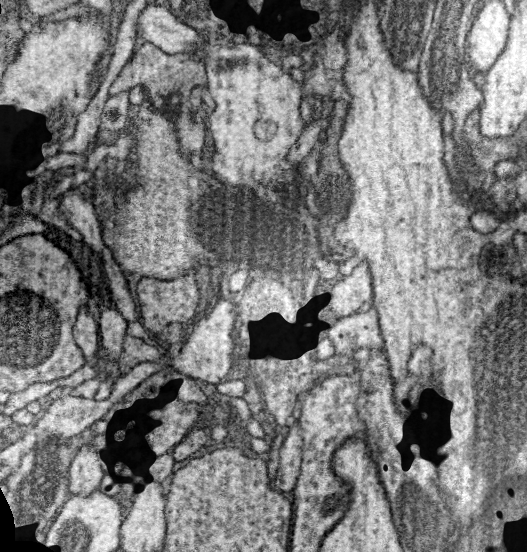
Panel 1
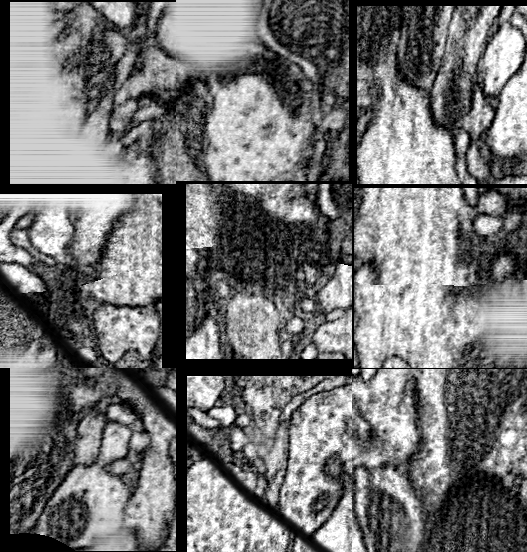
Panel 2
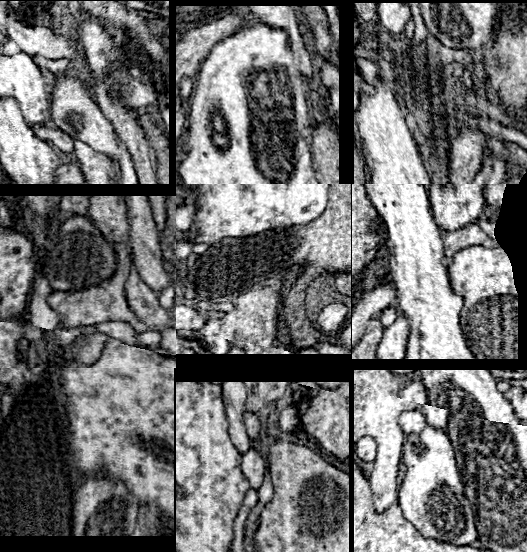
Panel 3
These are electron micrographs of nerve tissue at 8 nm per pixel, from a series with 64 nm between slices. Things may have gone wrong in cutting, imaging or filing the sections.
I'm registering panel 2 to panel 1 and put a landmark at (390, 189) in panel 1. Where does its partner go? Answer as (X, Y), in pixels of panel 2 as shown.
(398, 196)

